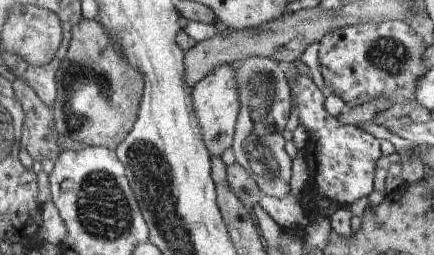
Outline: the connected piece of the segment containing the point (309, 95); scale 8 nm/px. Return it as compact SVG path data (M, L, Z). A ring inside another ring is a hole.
M297 75L292 95L296 97L300 122L309 133L309 141L303 152L308 165L309 184L306 192L312 196L314 204L321 197L327 197L347 207L375 191L376 166L388 150L385 143L359 129L358 125L342 125L336 116L330 115L324 107L326 97L312 78Z

